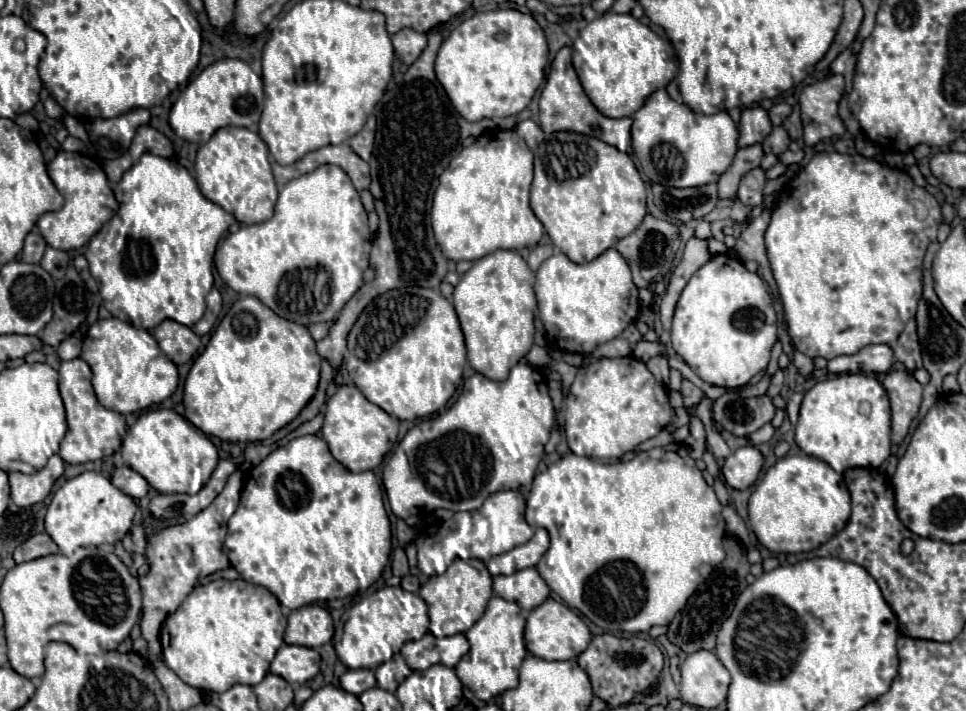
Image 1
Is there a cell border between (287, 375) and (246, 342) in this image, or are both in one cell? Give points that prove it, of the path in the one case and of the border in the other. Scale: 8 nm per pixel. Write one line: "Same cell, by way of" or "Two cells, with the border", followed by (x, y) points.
Same cell, by way of (264, 364)

